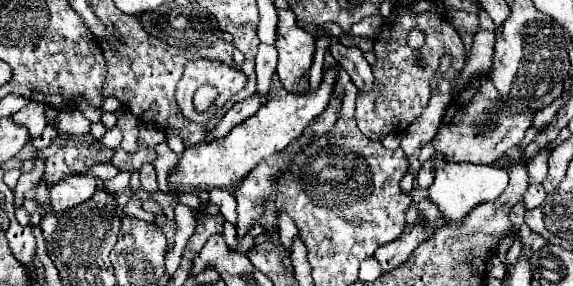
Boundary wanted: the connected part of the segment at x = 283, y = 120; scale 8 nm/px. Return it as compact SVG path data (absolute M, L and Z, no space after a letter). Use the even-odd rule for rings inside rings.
M330 67L324 71L322 83L316 91L310 91L306 95L294 95L286 89L278 89L250 119L234 127L226 137L212 141L212 143L200 143L184 151L184 155L178 161L176 171L170 175L170 183L174 187L180 187L184 191L192 189L212 189L212 187L232 187L238 185L260 161L282 153L292 141L296 141L304 129L324 113L328 107L328 101L334 91L334 83L338 79L338 69Z

